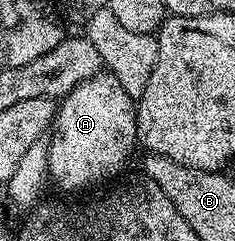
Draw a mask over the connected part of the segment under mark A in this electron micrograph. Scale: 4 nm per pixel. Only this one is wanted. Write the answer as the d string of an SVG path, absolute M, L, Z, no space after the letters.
M99 72L76 84L76 88L61 99L56 110L58 131L48 138L49 181L62 190L86 190L120 173L130 153L136 150L135 109L135 99L124 92L114 74Z

